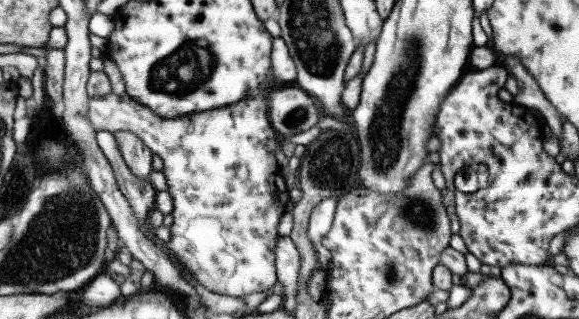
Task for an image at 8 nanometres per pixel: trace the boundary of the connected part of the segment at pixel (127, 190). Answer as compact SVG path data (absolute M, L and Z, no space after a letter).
M101 130L97 132L97 141L100 148L102 148L102 154L104 154L111 167L118 191L124 196L124 200L132 208L132 214L134 214L134 217L139 222L138 230L142 232L142 236L146 240L150 240L154 244L154 248L160 249L169 259L172 259L173 264L174 256L166 250L162 242L154 237L153 230L146 223L150 212L154 210L154 196L156 195L156 191L152 188L151 183L142 182L142 180L134 178L128 172L128 168L126 168L117 148L113 133Z

